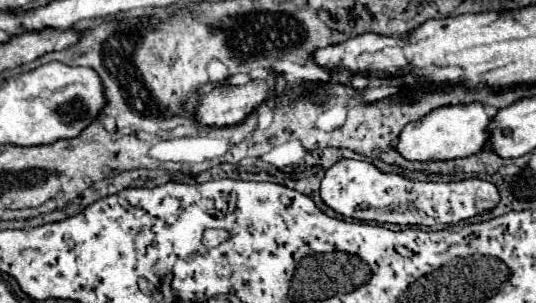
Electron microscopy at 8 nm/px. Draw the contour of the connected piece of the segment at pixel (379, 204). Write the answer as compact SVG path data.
M341 159L327 169L321 181L321 199L327 207L343 217L375 223L395 225L449 225L485 211L491 211L499 203L499 191L493 183L469 177L451 183L431 183L407 179L397 173L383 173L369 161Z

